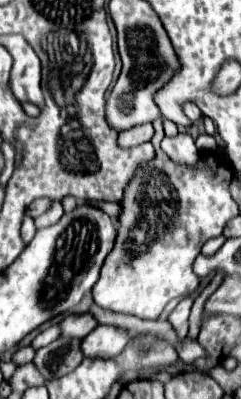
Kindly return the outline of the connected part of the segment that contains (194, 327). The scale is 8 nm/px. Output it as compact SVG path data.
M221 272L215 274L209 285L201 292L201 294L194 300L190 316L189 316L189 331L187 337L196 340L202 325L202 312L206 300L215 292L220 286L224 278Z

